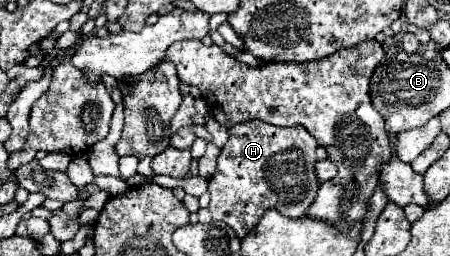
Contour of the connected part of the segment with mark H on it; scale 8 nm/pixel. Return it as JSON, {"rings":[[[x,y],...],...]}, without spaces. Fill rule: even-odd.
{"rings":[[[258,119],[248,121],[244,125],[234,125],[230,129],[226,145],[220,149],[216,173],[208,179],[208,193],[212,197],[208,209],[212,213],[212,219],[224,221],[228,227],[236,231],[238,239],[244,239],[252,231],[252,227],[258,225],[258,221],[268,209],[278,209],[282,215],[288,215],[292,219],[302,217],[314,201],[316,191],[320,187],[318,177],[314,173],[316,149],[318,143],[304,127],[276,127]]]}

